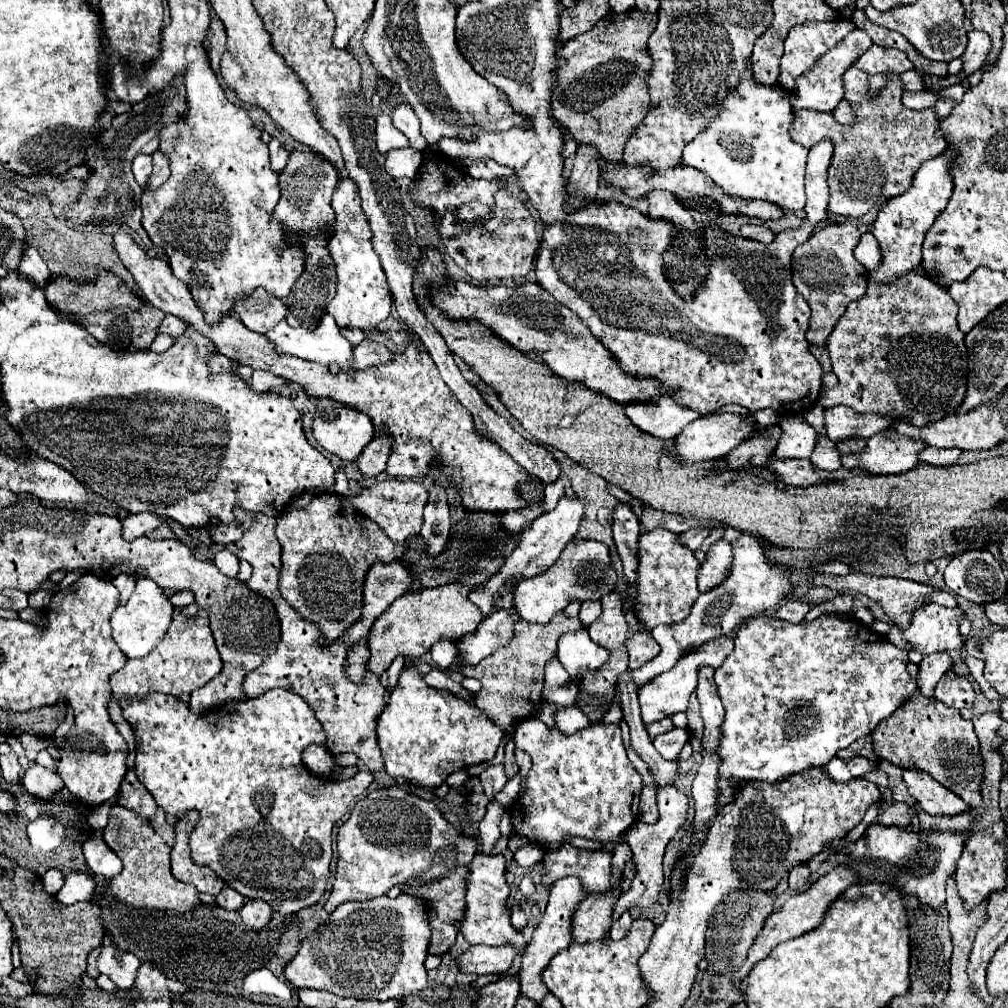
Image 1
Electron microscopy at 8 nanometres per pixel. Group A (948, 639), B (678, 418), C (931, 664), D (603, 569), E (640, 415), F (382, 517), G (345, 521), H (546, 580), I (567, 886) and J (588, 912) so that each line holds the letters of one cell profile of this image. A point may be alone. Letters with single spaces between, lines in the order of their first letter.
A
B E
C
D H
F
G
I
J

